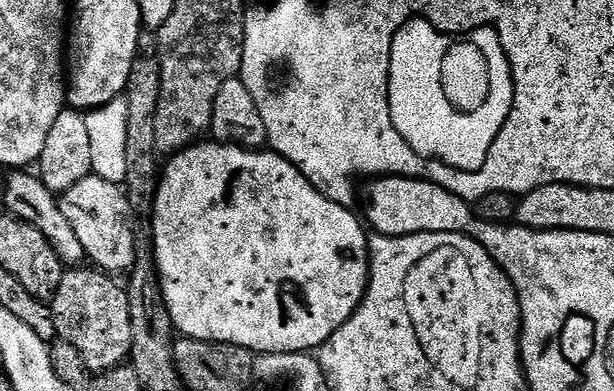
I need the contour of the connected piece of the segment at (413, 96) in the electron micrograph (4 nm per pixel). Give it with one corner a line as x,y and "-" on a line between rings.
415,17
406,22
406,26
400,28
392,41
392,53
390,54
390,116
397,127
398,132
412,145
416,153
425,155
427,159
439,159
457,171
479,171
492,149
492,141
500,133
504,121
510,112
512,102
512,80
510,78
510,58
504,53
502,42
497,31
487,25
479,27
476,31
467,31
459,34
457,38
447,35
444,31
438,31
431,23
421,17

